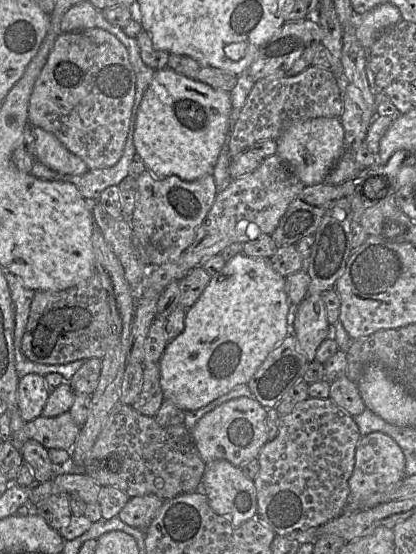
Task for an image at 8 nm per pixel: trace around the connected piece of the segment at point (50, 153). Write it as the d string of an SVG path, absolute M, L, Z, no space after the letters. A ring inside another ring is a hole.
M32 126L32 131L35 137L34 160L62 174L82 175L89 170L84 161L70 152L55 135L35 126Z

